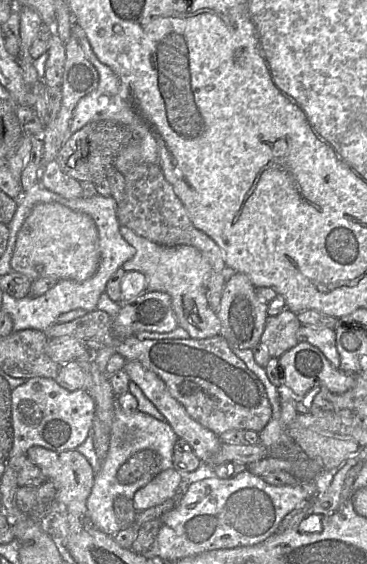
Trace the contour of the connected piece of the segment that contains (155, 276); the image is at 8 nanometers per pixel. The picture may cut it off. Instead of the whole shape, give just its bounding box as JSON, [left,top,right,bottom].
[120,226,221,339]

